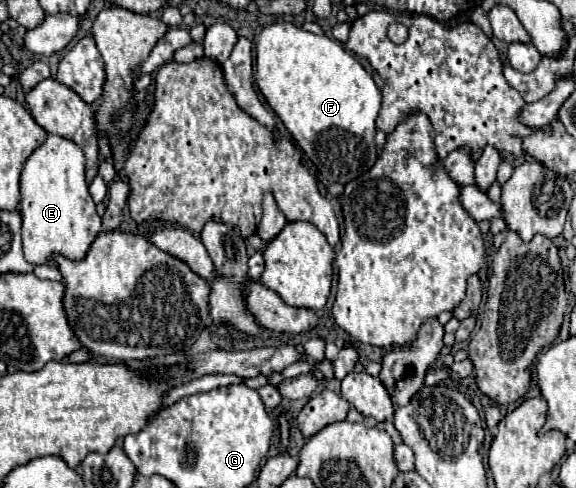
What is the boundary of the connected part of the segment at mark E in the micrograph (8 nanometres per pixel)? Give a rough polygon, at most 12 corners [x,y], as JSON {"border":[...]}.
{"border":[[47,135],[21,173],[23,253],[83,259],[103,231],[85,155]]}

